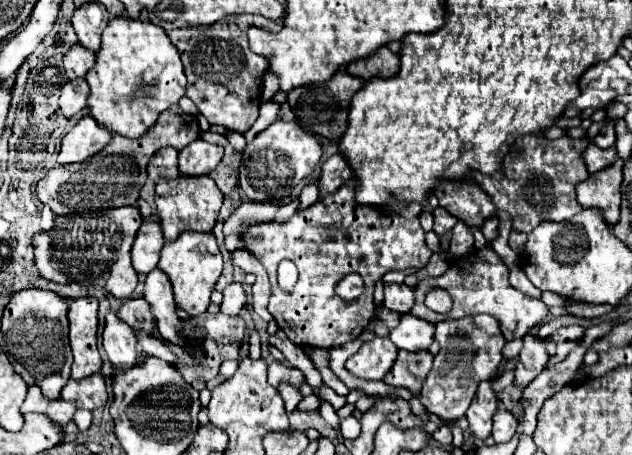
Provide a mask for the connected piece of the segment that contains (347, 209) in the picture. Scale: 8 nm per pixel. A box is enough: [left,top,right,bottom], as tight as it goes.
[245,179,431,349]

